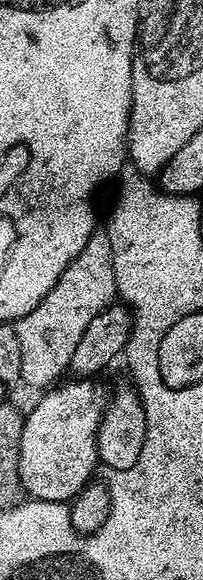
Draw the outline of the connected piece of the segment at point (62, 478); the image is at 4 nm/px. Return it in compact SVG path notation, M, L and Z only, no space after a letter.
M77 378L74 384L58 383L44 393L45 396L25 416L25 425L19 446L19 474L26 493L35 500L69 502L80 494L85 484L90 482L98 467L97 425L103 415L103 396L89 378Z

